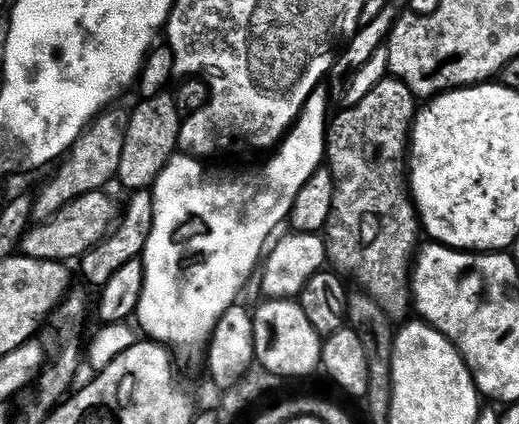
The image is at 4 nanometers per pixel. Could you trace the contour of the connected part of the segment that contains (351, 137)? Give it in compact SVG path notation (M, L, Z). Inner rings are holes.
M386 78L381 80L377 86L362 101L352 106L345 106L341 113L332 117L329 125L329 135L327 137L327 166L333 171L333 181L337 184L335 190L335 202L331 210L329 227L327 229L327 256L330 261L338 264L336 267L342 273L354 272L360 284L367 289L369 294L376 297L377 301L384 306L386 312L396 314L396 312L410 311L411 308L411 269L415 263L415 253L418 251L417 235L422 235L423 229L421 221L417 215L417 207L413 204L413 197L407 183L407 149L411 139L411 125L414 116L417 115L419 107L418 101L413 95L413 91L396 78Z

